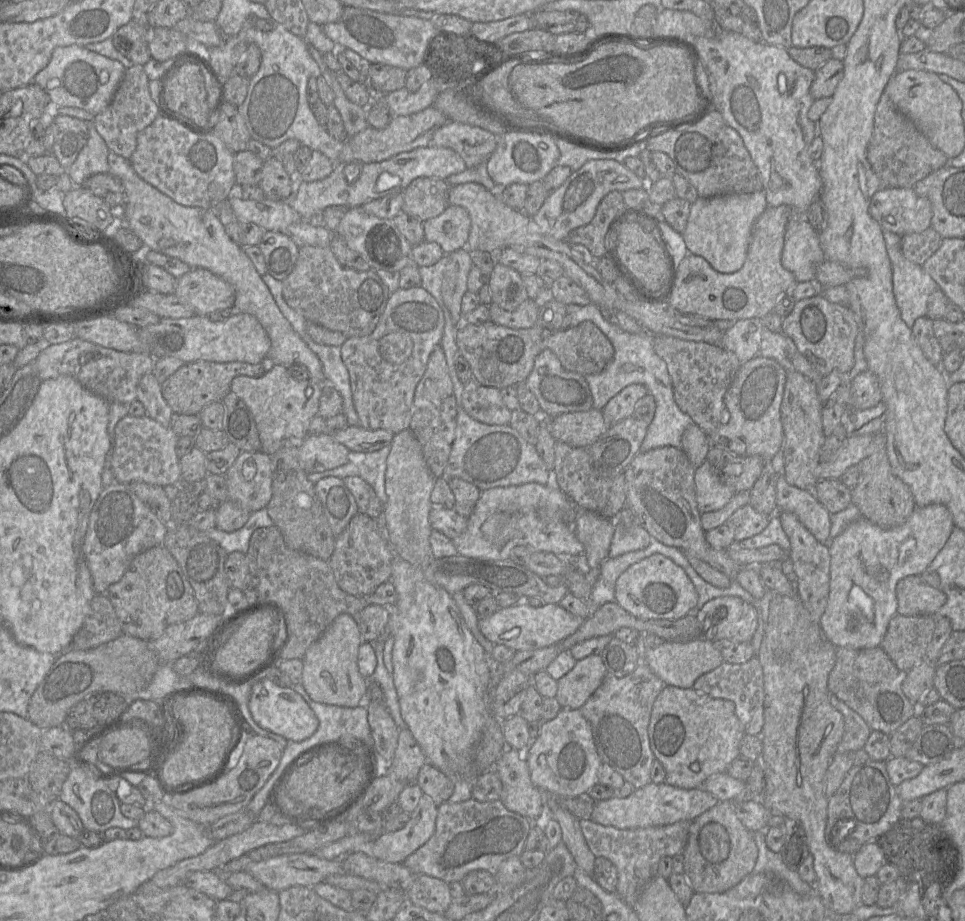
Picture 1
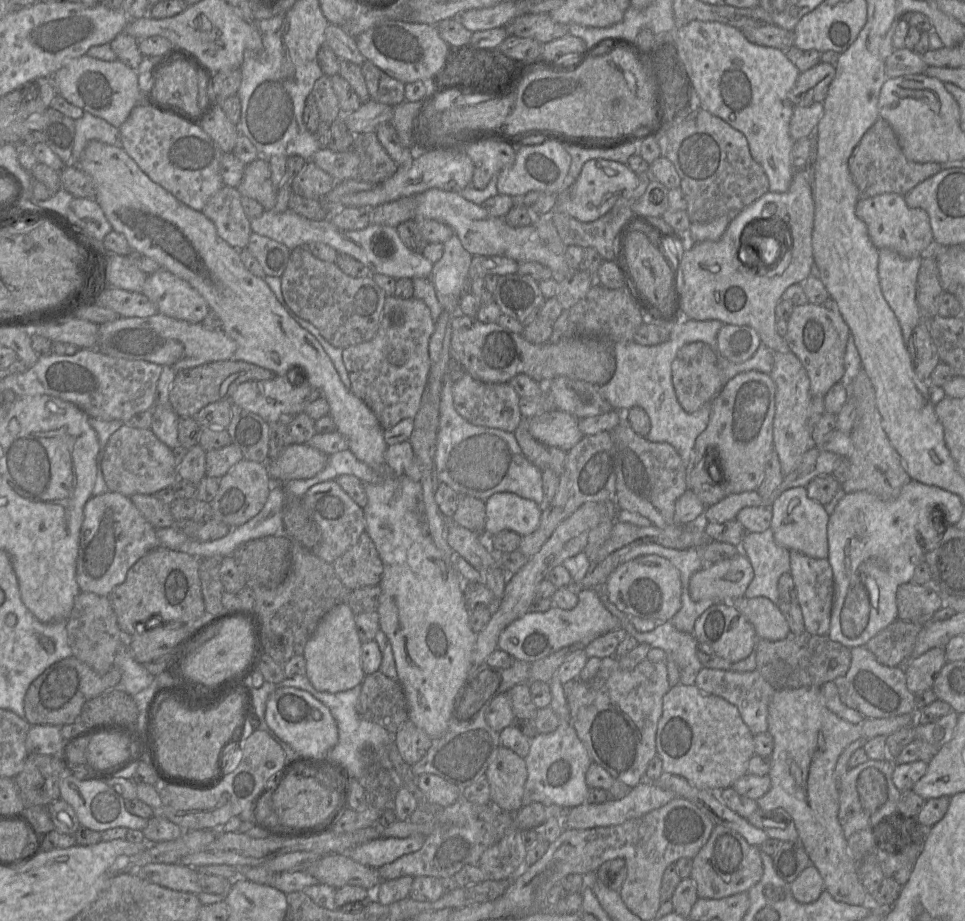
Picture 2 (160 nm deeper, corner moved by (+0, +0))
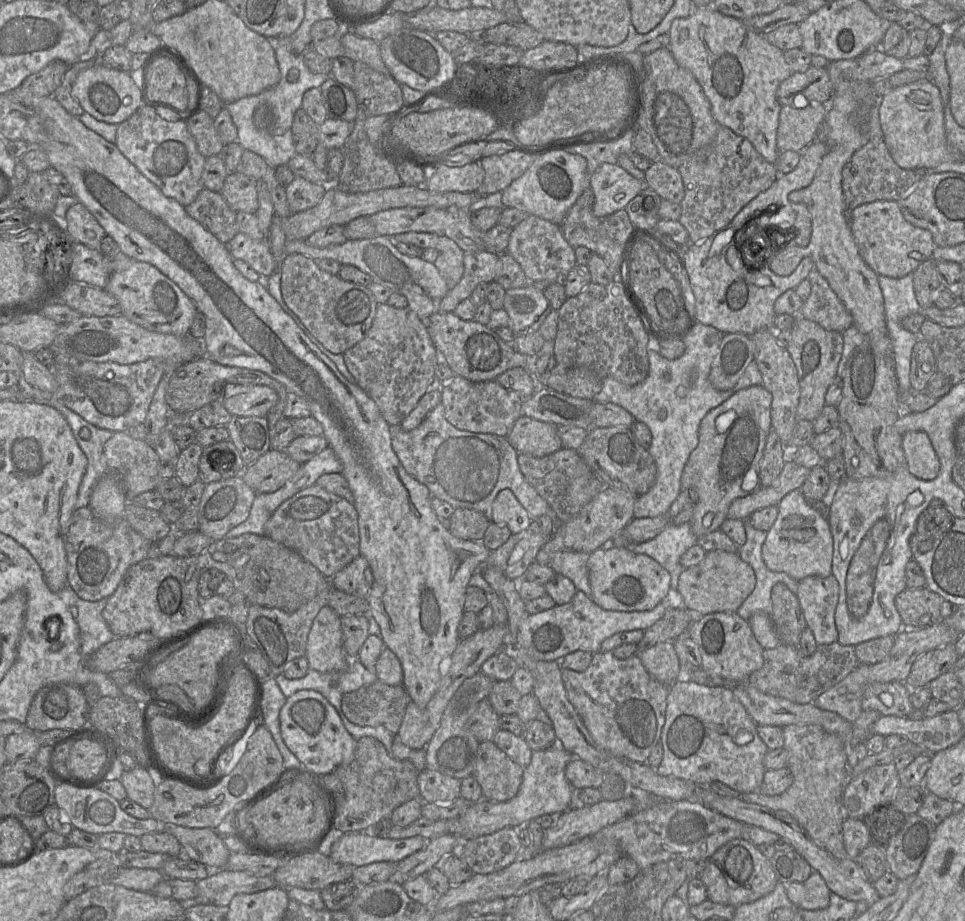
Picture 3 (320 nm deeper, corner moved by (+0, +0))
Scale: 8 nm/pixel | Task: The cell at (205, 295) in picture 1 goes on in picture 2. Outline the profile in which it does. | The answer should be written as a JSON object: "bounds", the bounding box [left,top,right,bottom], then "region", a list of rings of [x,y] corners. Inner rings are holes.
{"bounds":[143,268,210,323],"region":[[[160,268],[147,276],[143,293],[158,309],[158,314],[201,323],[210,312],[205,299],[185,280]]]}

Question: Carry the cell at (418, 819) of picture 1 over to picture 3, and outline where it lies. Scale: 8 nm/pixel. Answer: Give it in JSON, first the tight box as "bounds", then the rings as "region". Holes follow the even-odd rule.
{"bounds":[326,830,426,867],"region":[[[333,830],[326,840],[326,846],[327,854],[332,860],[360,867],[374,862],[397,864],[423,849],[426,842],[422,836],[390,839],[364,832],[338,833]]]}

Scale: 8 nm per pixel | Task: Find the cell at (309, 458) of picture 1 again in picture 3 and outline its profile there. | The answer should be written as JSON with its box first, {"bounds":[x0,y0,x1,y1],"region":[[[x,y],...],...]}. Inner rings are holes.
{"bounds":[240,449,300,494],"region":[[[270,449],[246,467],[240,476],[257,494],[272,493],[284,486],[300,466],[285,451]]]}

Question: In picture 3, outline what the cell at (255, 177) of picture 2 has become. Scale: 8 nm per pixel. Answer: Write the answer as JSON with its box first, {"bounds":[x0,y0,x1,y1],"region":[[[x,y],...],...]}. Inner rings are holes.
{"bounds":[220,171,259,214],"region":[[[239,171],[226,177],[220,193],[229,207],[236,212],[255,214],[259,207],[257,180]]]}

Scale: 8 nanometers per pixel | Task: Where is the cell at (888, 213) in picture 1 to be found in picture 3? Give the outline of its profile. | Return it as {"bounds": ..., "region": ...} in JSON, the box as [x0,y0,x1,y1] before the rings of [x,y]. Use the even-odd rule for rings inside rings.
{"bounds":[850,201,936,278],"region":[[[874,201],[856,207],[851,214],[850,228],[866,264],[878,275],[891,278],[913,273],[921,263],[932,259],[936,246],[931,232],[912,225],[904,218],[897,201]]]}

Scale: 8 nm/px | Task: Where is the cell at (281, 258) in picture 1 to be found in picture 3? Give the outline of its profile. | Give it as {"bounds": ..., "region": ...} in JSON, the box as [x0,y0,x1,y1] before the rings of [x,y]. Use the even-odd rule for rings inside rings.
{"bounds":[225,232,279,278],"region":[[[239,232],[225,244],[234,259],[248,263],[262,278],[268,278],[279,267],[265,242]]]}

